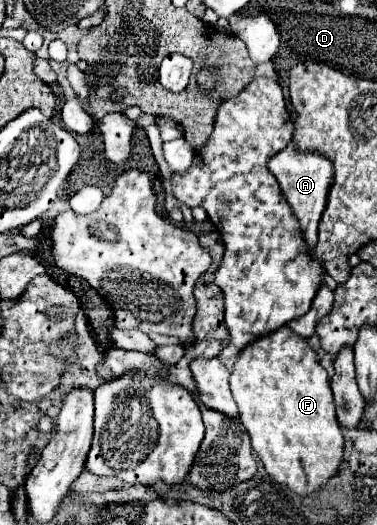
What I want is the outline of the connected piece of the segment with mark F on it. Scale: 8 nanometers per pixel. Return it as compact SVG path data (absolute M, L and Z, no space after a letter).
M283 325L283 329L271 333L271 337L263 337L263 341L241 349L231 371L231 391L239 405L239 419L251 435L251 445L265 471L275 481L287 485L303 497L317 491L329 477L337 473L343 457L343 429L335 417L335 403L327 371L319 365L317 353L309 347L307 339L297 337L287 325Z

